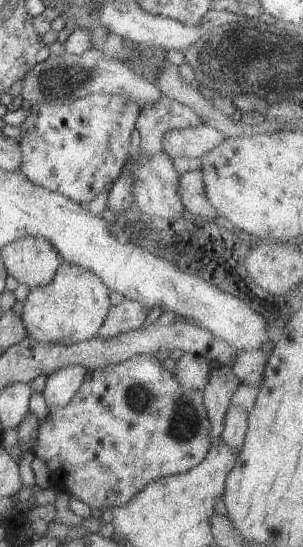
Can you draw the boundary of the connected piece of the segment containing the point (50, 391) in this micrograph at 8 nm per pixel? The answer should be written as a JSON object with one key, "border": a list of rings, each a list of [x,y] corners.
{"border":[[[68,365],[48,375],[42,392],[48,406],[64,406],[78,392],[86,380],[87,368],[82,365]]]}

